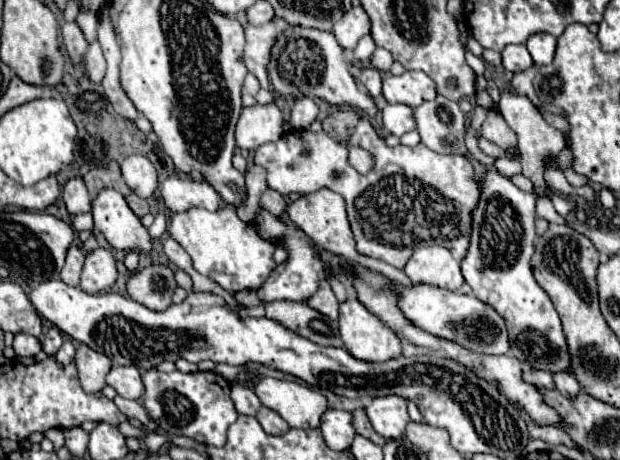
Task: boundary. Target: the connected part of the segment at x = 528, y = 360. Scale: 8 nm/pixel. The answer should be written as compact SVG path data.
M488 170L482 176L482 198L472 218L472 238L466 258L462 260L464 280L470 284L476 298L492 306L506 322L510 334L510 354L534 370L572 372L570 354L564 338L560 316L538 286L532 274L530 256L534 254L536 242L536 202L548 198L546 188L534 188L534 192L522 192L506 176L496 170Z

